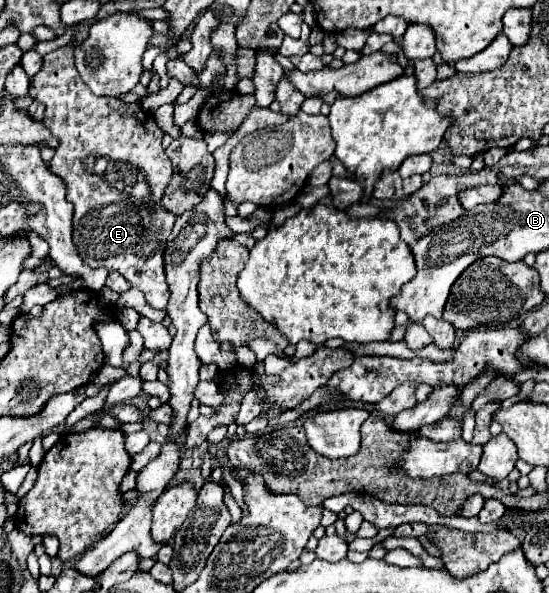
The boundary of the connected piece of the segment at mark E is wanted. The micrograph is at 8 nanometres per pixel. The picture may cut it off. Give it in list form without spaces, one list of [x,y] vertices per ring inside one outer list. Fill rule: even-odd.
[[[62,46],[44,56],[42,70],[32,78],[30,96],[46,106],[44,122],[60,140],[50,170],[64,180],[66,200],[74,206],[74,242],[80,258],[90,268],[104,266],[106,270],[120,272],[134,288],[144,292],[152,308],[164,310],[170,298],[164,274],[164,250],[176,214],[168,212],[162,204],[164,190],[172,178],[172,164],[166,158],[162,142],[158,142],[160,126],[150,114],[142,112],[138,102],[126,104],[120,98],[98,98],[92,94],[74,66],[72,46]]]

